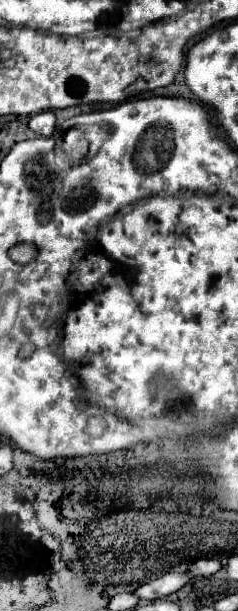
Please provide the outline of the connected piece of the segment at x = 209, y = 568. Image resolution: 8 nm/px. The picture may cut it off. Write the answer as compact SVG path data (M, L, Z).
M200 558L188 566L188 572L192 572L192 576L212 576L220 568L222 568L222 564L216 558Z

